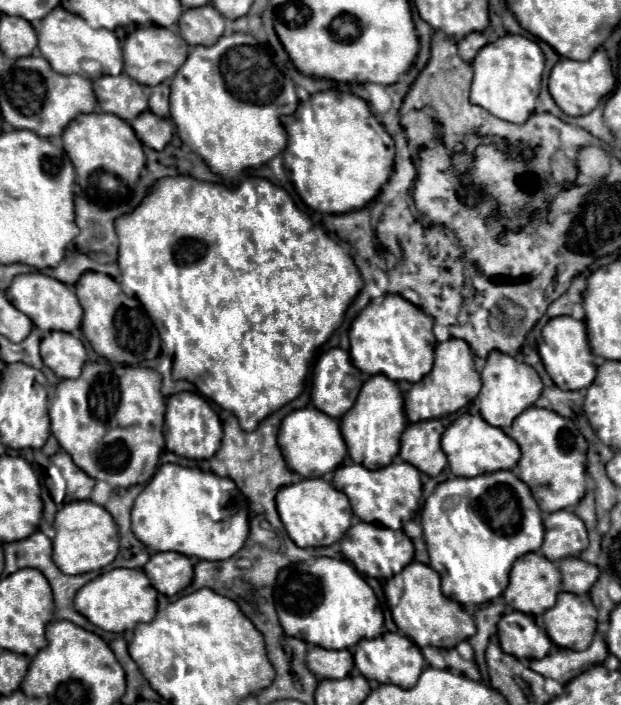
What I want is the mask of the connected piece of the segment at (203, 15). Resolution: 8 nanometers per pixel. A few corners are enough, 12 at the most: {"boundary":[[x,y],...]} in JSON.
{"boundary":[[212,4],[180,16],[180,36],[190,44],[214,44],[224,16]]}

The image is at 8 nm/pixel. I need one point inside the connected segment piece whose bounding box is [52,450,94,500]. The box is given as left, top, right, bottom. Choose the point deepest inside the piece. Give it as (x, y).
(80, 485)

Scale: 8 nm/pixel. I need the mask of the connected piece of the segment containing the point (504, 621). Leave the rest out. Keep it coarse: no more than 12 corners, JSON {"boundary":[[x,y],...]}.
{"boundary":[[524,612],[500,618],[498,640],[520,660],[544,658],[546,630]]}

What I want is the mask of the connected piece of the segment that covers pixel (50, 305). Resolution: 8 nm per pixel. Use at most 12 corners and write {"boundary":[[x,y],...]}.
{"boundary":[[20,274],[8,300],[42,332],[76,332],[75,287]]}

